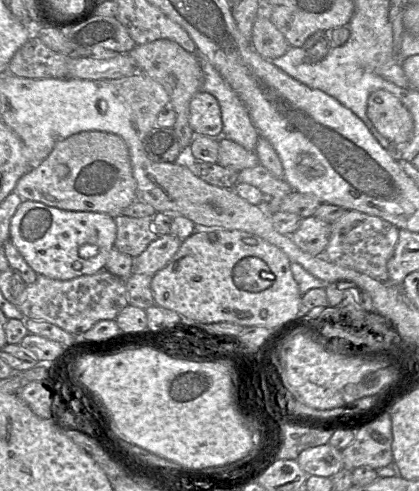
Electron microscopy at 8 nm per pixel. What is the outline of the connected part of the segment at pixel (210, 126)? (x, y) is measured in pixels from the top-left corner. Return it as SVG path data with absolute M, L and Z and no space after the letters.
M200 90L190 101L189 124L196 136L223 137L221 109L217 99Z

